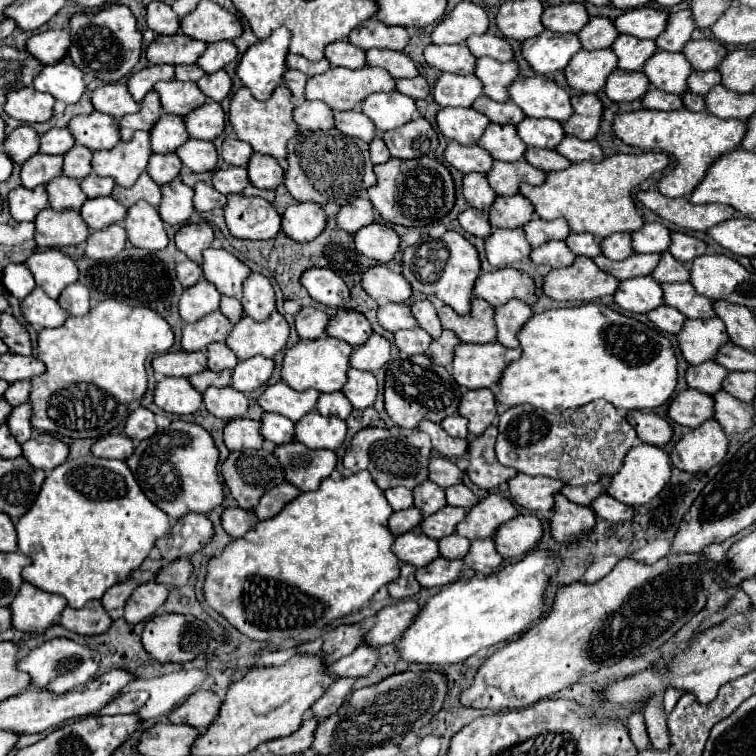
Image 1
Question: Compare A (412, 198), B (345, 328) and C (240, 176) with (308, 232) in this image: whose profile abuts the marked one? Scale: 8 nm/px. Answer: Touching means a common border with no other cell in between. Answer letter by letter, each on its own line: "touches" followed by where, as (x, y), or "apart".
A: apart
B: apart
C: apart

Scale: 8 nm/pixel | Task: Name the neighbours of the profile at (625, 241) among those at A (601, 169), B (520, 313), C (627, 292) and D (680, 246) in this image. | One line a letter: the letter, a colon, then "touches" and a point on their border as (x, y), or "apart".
A: touches (615, 232)
B: apart
C: apart
D: apart

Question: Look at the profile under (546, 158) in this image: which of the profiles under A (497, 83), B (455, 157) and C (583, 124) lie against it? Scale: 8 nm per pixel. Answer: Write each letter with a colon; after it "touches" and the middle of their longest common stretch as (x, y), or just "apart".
A: apart
B: apart
C: apart

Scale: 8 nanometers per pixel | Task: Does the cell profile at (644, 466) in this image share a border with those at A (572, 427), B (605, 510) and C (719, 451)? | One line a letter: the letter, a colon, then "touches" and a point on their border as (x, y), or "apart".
A: touches (624, 459)
B: touches (619, 501)
C: touches (670, 460)

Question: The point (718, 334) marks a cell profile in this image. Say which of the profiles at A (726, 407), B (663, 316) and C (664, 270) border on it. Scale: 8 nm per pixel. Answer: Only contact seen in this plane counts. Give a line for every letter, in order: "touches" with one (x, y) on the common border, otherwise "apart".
A: apart
B: touches (682, 327)
C: apart

